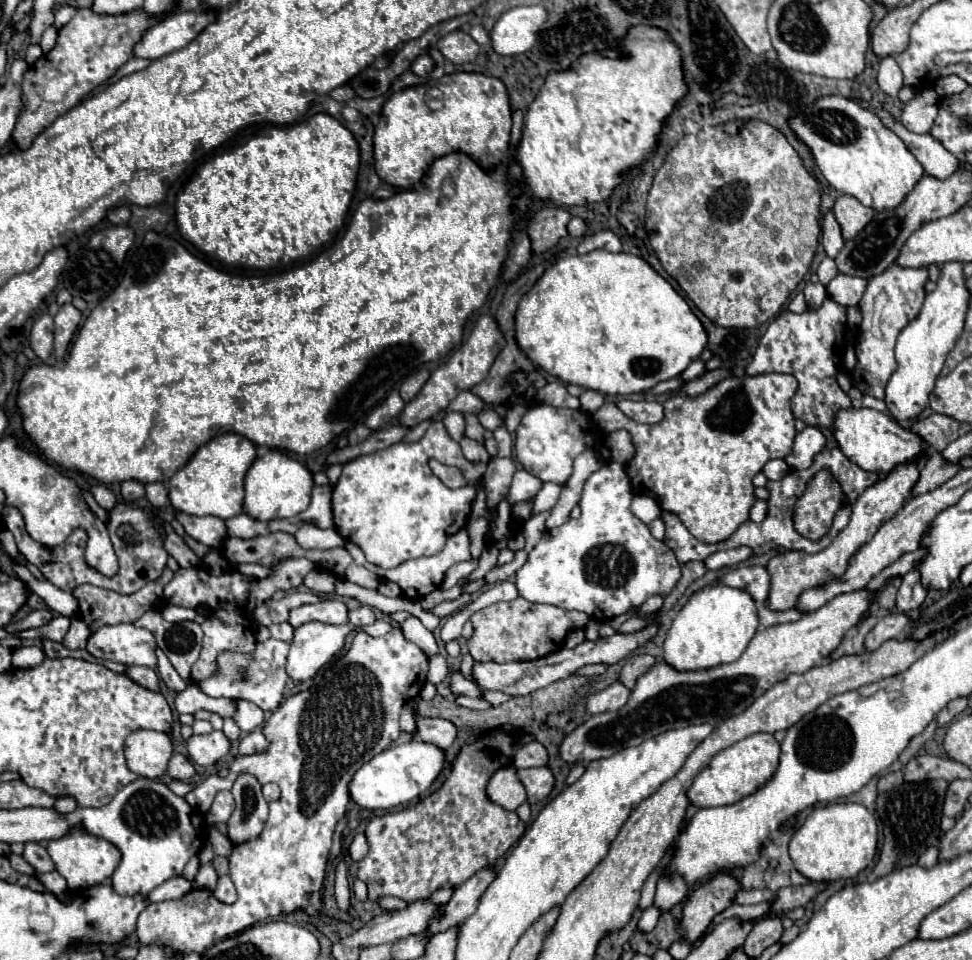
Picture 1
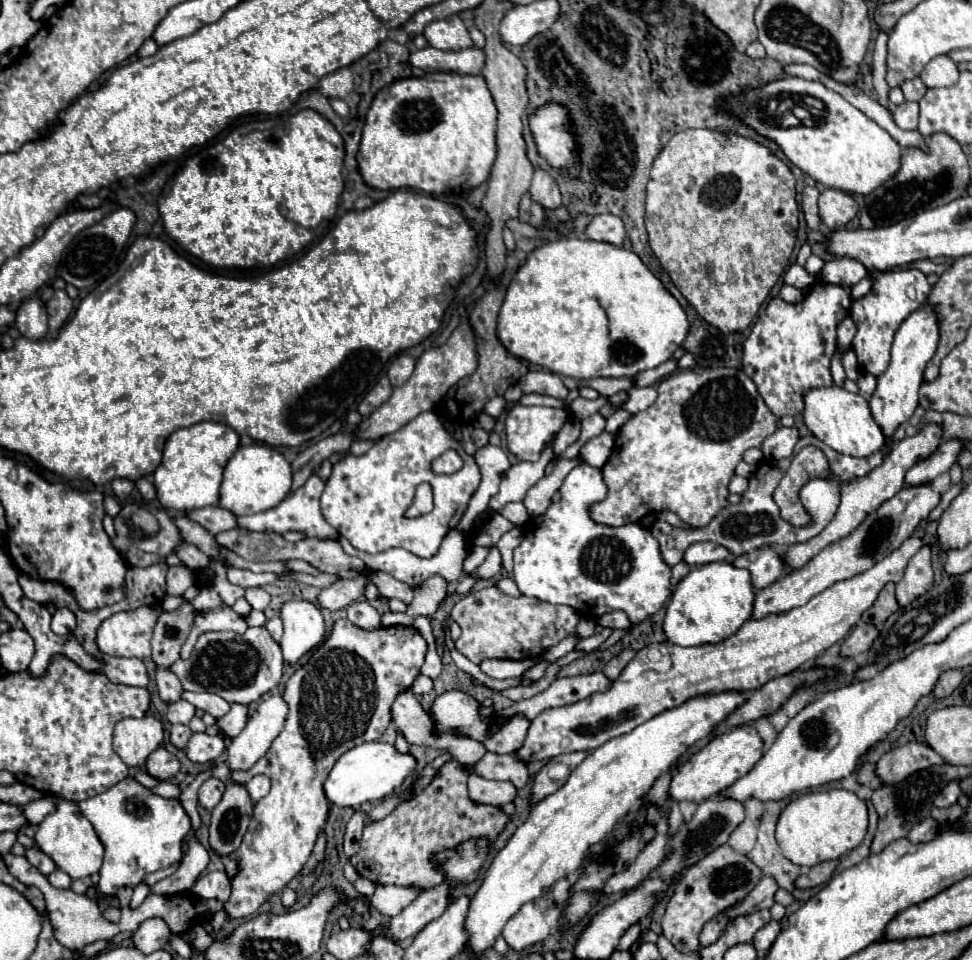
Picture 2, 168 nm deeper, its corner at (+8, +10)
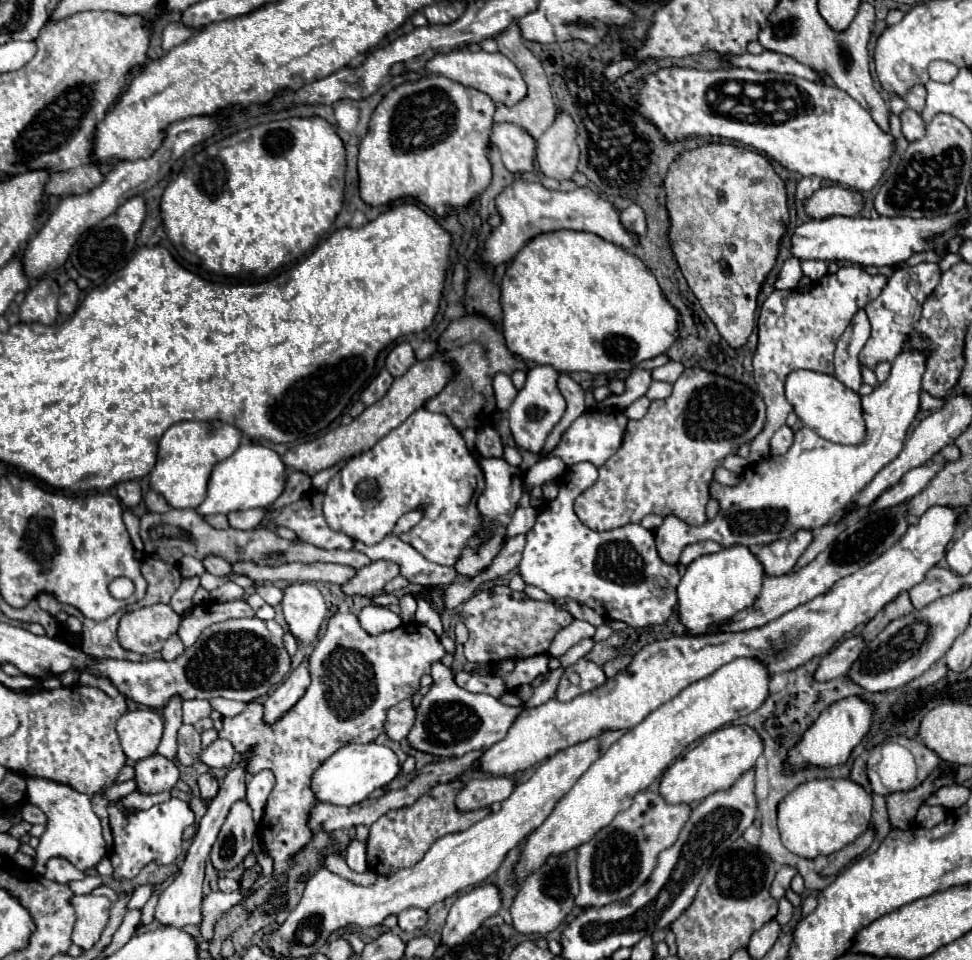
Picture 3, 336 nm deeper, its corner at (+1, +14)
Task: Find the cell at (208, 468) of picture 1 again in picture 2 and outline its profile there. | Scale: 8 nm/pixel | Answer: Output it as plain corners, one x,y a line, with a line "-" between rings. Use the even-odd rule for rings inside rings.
199,422
189,428
175,430
165,444
163,462
153,472
157,498
161,506
181,512
211,506
219,502
219,484
223,480
223,468
227,460
239,448
239,434
221,422

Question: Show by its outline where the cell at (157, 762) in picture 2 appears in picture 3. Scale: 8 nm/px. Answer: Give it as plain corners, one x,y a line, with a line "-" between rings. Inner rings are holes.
154,754
136,764
136,790
140,790
142,794
168,792
176,786
178,776
178,768
172,760

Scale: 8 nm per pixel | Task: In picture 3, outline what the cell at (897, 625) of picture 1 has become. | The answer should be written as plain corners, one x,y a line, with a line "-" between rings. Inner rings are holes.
852,636
852,638
846,638
844,642
840,642
832,652
828,652
820,660
820,664
816,666
816,670
812,674
814,680
828,682
828,680
844,676
850,670
850,664
862,652
862,646
864,646
864,642
860,636

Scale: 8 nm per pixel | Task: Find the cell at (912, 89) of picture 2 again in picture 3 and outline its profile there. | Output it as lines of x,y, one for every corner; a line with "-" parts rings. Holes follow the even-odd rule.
914,86
914,88
908,92
906,102
908,102
908,106
910,106
912,110
916,110
916,112
920,114
922,108
924,108
924,86

